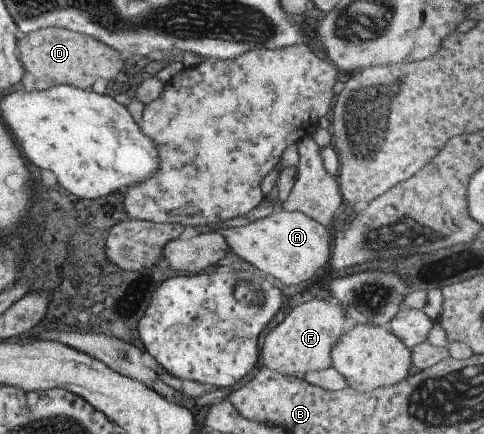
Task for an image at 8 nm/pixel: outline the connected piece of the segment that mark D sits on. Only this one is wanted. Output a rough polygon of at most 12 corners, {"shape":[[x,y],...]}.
{"shape":[[65,29],[29,33],[19,53],[35,89],[114,80],[118,51]]}

